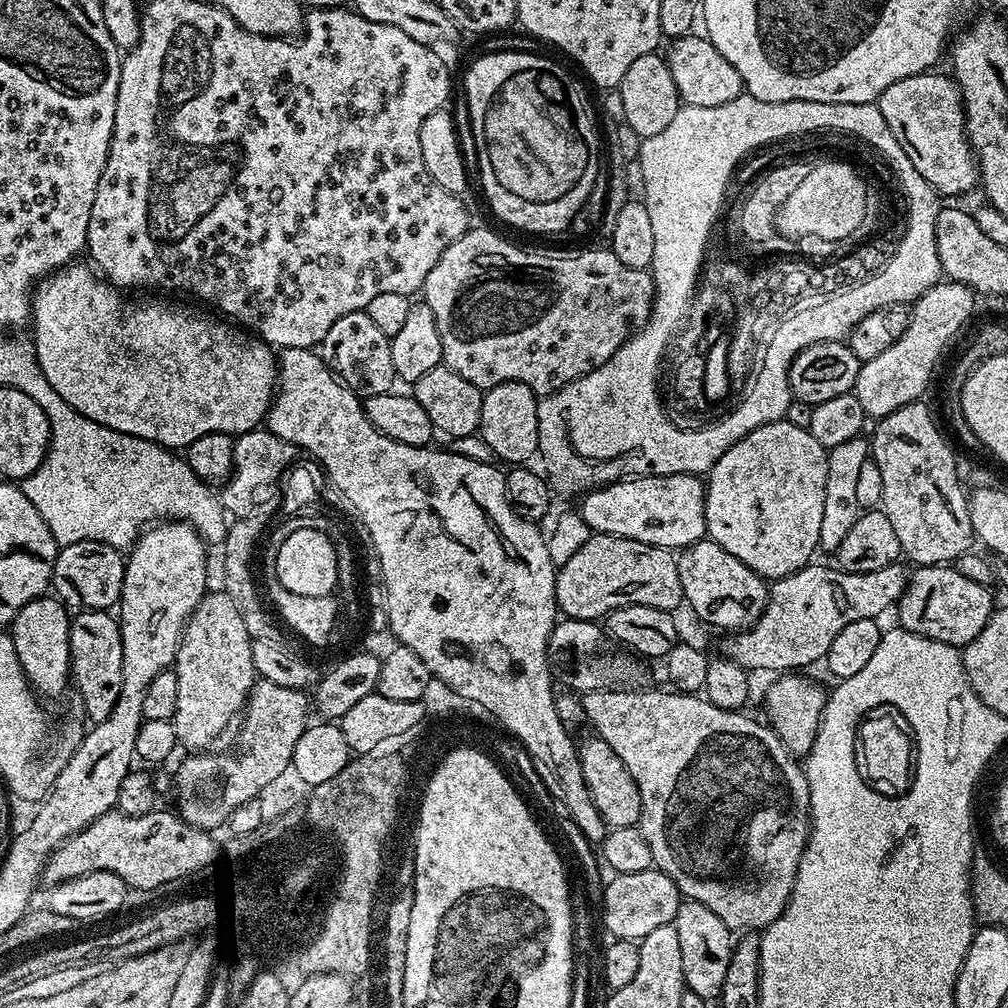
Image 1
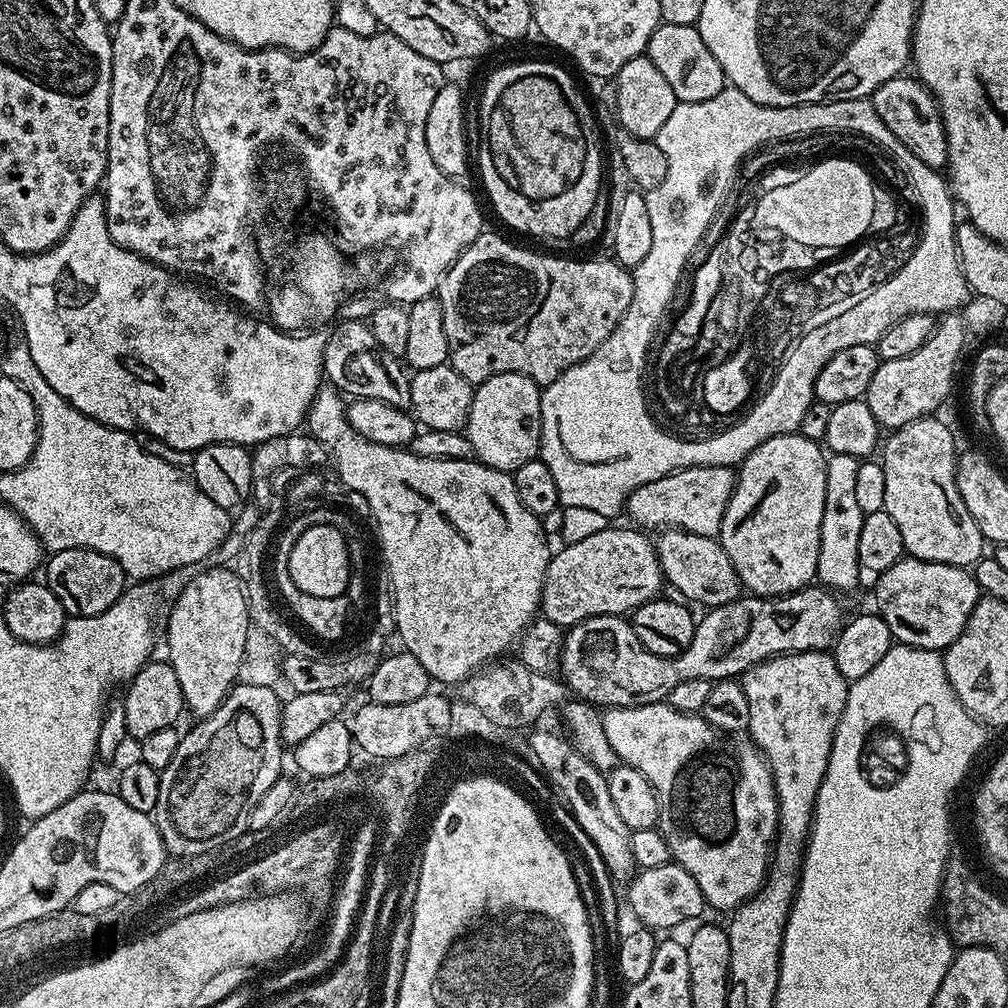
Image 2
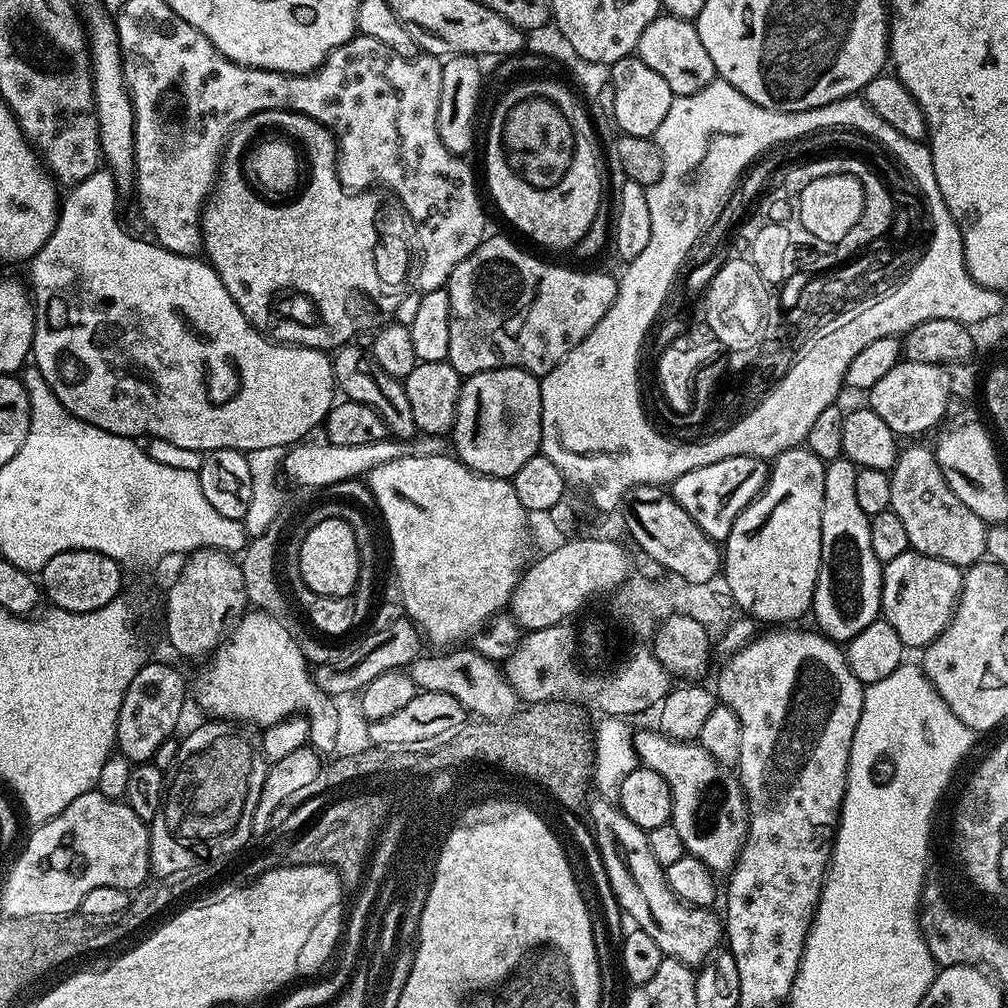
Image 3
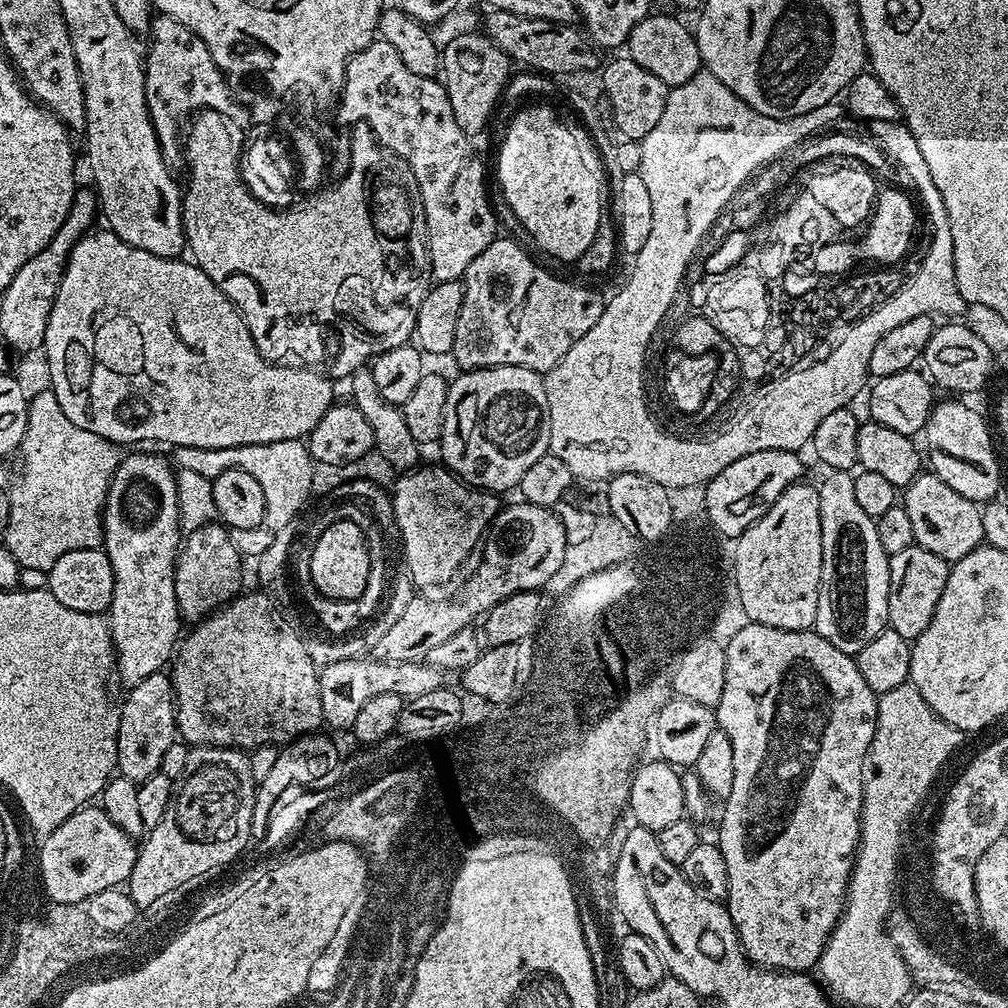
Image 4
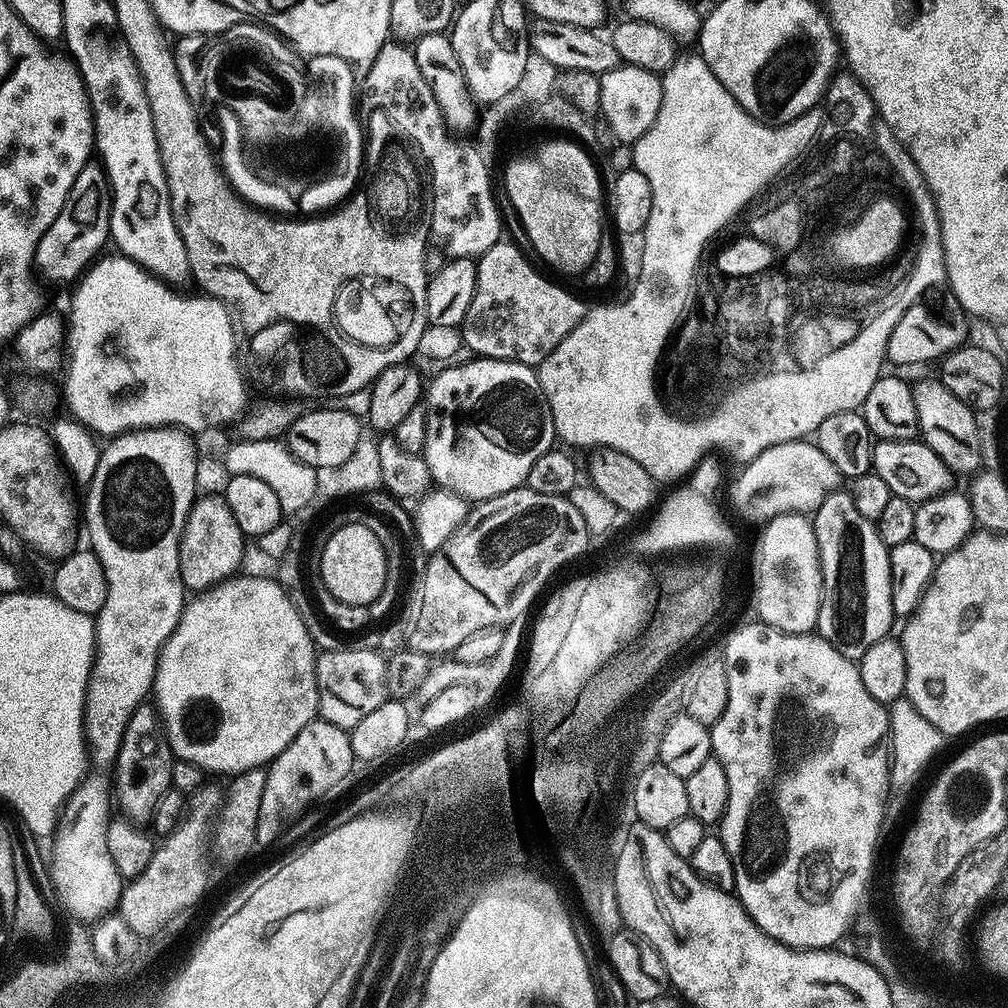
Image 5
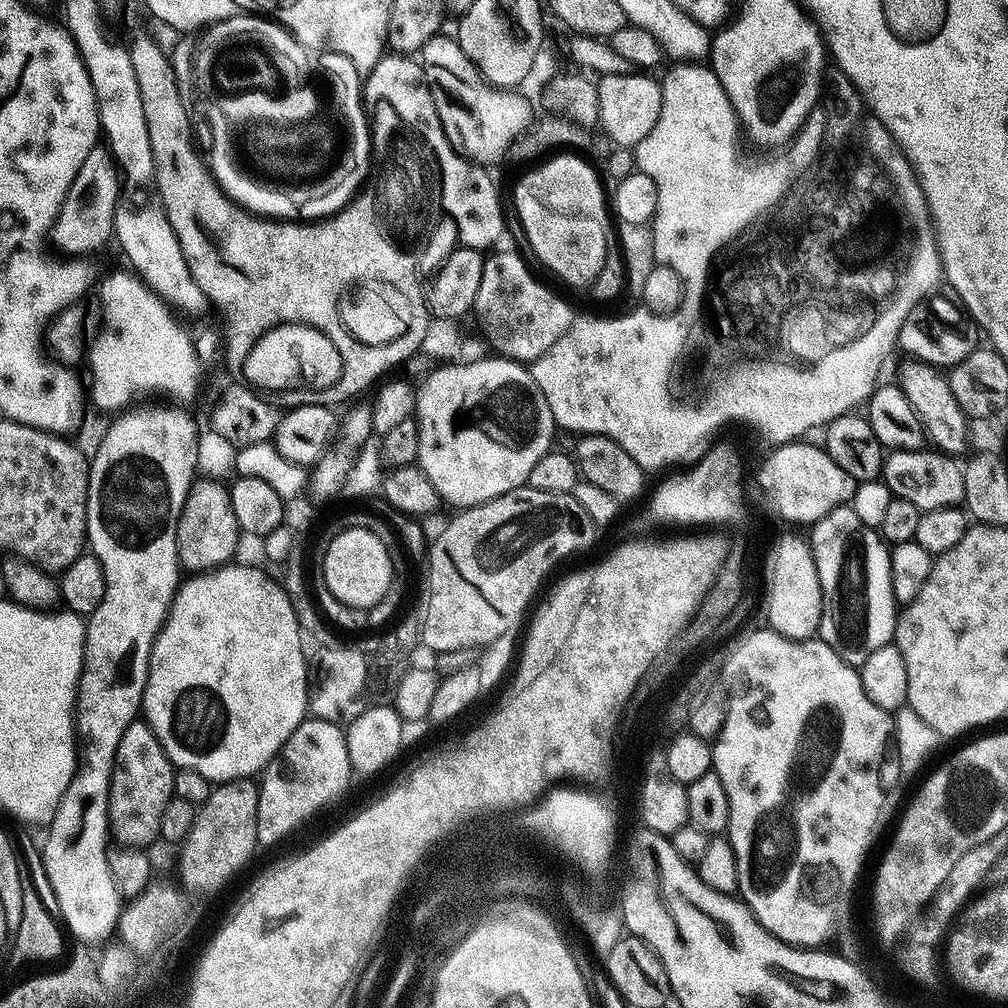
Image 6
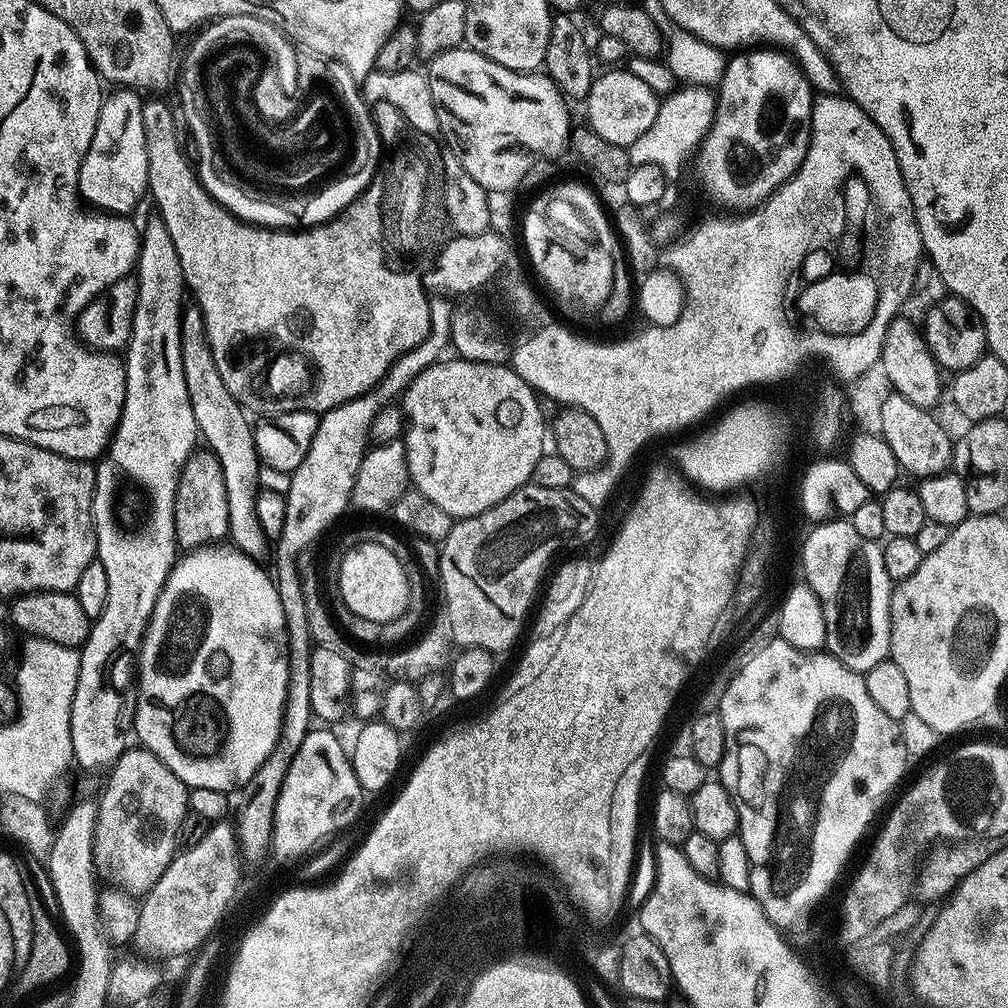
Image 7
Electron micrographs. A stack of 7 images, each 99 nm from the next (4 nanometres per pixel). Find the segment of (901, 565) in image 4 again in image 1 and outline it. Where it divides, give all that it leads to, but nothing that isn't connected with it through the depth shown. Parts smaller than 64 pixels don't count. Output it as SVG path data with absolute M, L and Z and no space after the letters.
M934 564L917 567L915 571L909 575L906 590L894 609L894 615L900 619L897 620L899 627L905 628L913 636L946 642L957 650L974 642L994 611L989 589L958 574L955 566Z

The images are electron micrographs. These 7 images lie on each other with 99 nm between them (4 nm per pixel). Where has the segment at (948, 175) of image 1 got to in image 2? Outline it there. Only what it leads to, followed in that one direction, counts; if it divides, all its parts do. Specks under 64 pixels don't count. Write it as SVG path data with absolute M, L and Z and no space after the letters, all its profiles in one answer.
M901 74L882 82L882 86L872 92L872 105L878 118L886 122L886 130L890 130L890 134L894 134L894 138L898 138L898 142L914 154L914 158L926 162L926 166L931 168L943 169L948 162L948 135L944 133L940 108L928 87L919 79L909 76Z

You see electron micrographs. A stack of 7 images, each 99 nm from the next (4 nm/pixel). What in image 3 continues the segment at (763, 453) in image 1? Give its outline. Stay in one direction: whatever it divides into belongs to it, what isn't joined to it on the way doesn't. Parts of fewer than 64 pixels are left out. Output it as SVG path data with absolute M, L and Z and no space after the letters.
M806 446L799 448L791 448L779 454L771 461L768 469L768 483L754 498L754 502L750 502L750 506L746 506L746 510L742 510L742 514L738 514L738 518L734 518L732 529L728 535L728 539L722 544L722 581L728 587L727 595L730 597L731 603L736 603L741 608L745 617L751 618L757 622L766 620L770 626L784 626L787 620L796 620L803 612L807 613L812 607L812 599L814 598L814 590L818 582L818 574L820 573L820 559L822 558L822 506L824 505L824 470L825 461L819 460L812 451Z

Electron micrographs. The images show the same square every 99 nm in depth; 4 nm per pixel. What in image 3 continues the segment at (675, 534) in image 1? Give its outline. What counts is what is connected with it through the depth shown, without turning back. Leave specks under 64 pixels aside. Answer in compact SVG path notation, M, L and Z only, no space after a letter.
M735 456L722 458L722 462L710 462L710 466L698 466L690 474L682 474L670 485L670 495L694 518L696 525L711 540L723 542L728 539L734 518L754 502L754 498L768 483L769 465L759 456Z

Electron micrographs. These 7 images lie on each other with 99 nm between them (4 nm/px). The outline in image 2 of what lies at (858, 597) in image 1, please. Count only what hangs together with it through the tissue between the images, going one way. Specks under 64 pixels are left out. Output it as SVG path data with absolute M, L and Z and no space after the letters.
M809 586L799 588L797 592L791 592L788 596L748 594L734 602L723 604L721 608L707 609L703 613L705 616L696 620L694 638L690 646L682 649L676 656L659 656L646 650L646 646L638 642L638 634L634 634L631 619L624 616L586 618L582 622L573 624L563 633L558 672L564 683L568 685L569 693L601 709L658 704L667 701L670 690L674 690L674 686L682 686L682 682L731 680L743 677L744 673L749 672L754 665L772 656L831 649L836 637L840 635L842 621L845 619L844 612L840 609L840 600L835 595L839 596L827 587Z

